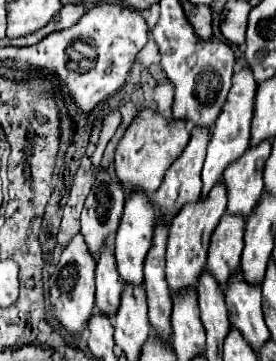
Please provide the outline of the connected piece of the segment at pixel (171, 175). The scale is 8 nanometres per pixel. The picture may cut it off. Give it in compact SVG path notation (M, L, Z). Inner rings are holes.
M193 128L187 148L167 170L167 174L163 178L163 186L159 186L159 190L155 194L151 194L151 202L157 206L159 218L163 218L165 222L171 222L171 218L181 210L183 204L195 202L201 196L201 186L203 186L201 184L201 168L203 168L203 162L205 162L207 142L209 142L209 130L195 130Z

